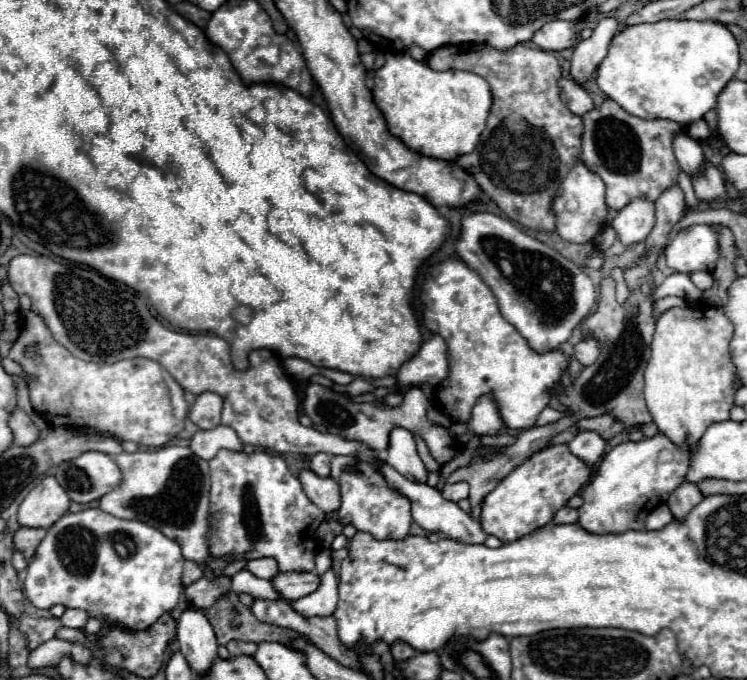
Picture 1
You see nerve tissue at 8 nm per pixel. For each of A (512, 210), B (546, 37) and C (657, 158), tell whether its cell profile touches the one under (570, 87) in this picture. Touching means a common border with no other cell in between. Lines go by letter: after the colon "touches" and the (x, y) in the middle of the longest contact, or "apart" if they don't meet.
A: touches (562, 100)
B: apart
C: touches (589, 111)

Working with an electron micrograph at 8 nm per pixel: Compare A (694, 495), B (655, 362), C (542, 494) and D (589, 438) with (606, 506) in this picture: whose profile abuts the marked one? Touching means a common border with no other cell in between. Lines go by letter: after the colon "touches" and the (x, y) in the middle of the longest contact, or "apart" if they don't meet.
A: touches (672, 491)
B: touches (675, 444)
C: touches (587, 481)
D: touches (599, 461)

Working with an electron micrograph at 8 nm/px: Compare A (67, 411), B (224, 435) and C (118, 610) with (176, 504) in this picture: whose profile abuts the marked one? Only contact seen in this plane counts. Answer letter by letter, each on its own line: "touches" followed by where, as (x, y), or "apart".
A: touches (154, 447)
B: touches (195, 453)
C: touches (146, 523)

